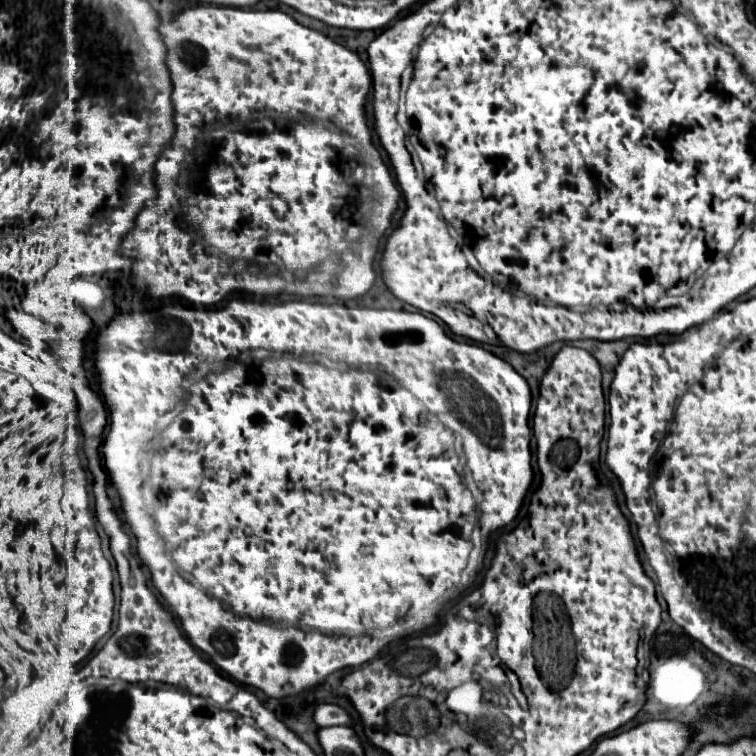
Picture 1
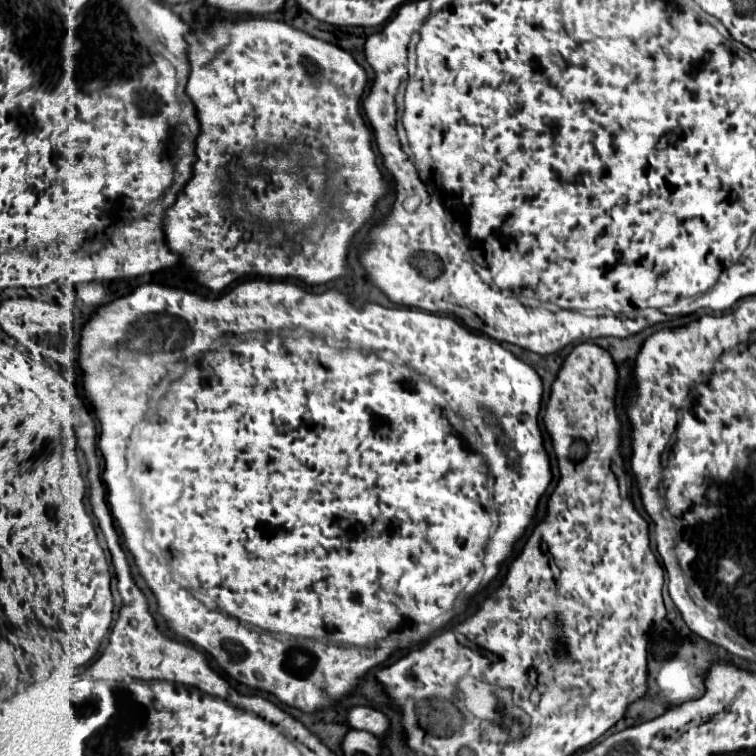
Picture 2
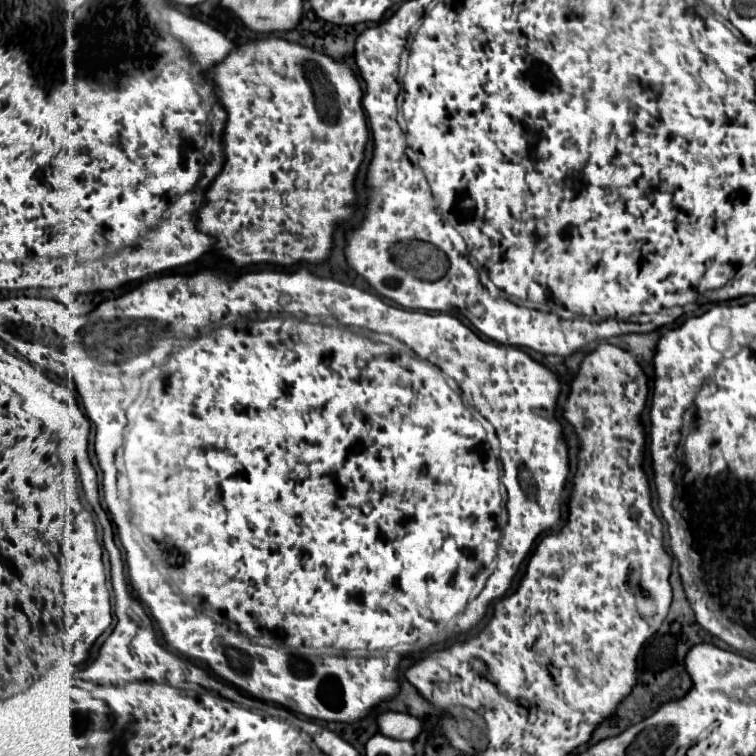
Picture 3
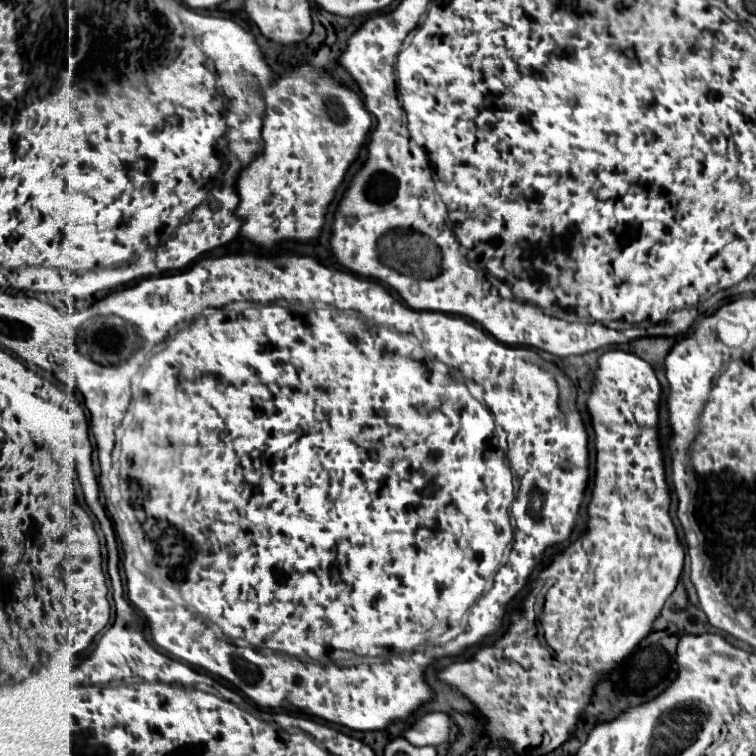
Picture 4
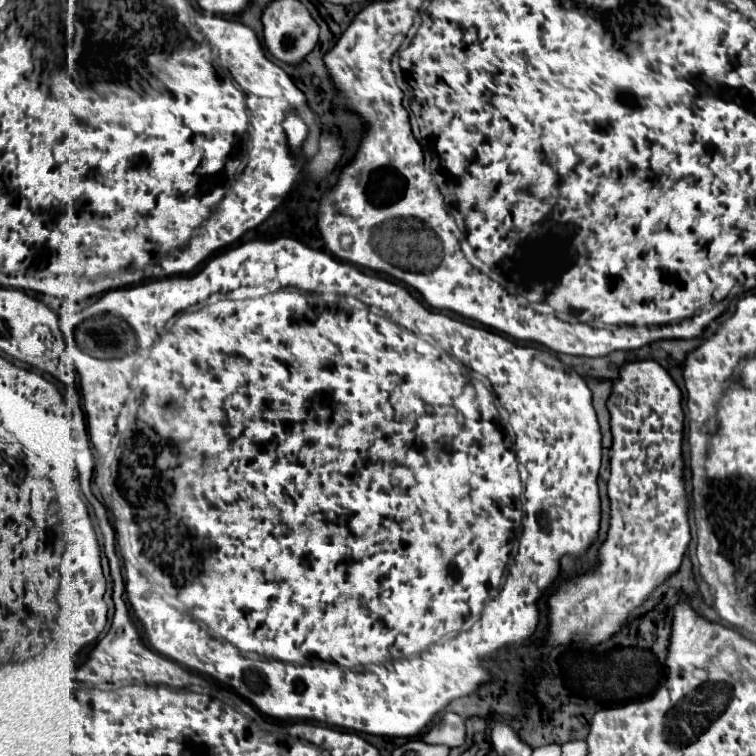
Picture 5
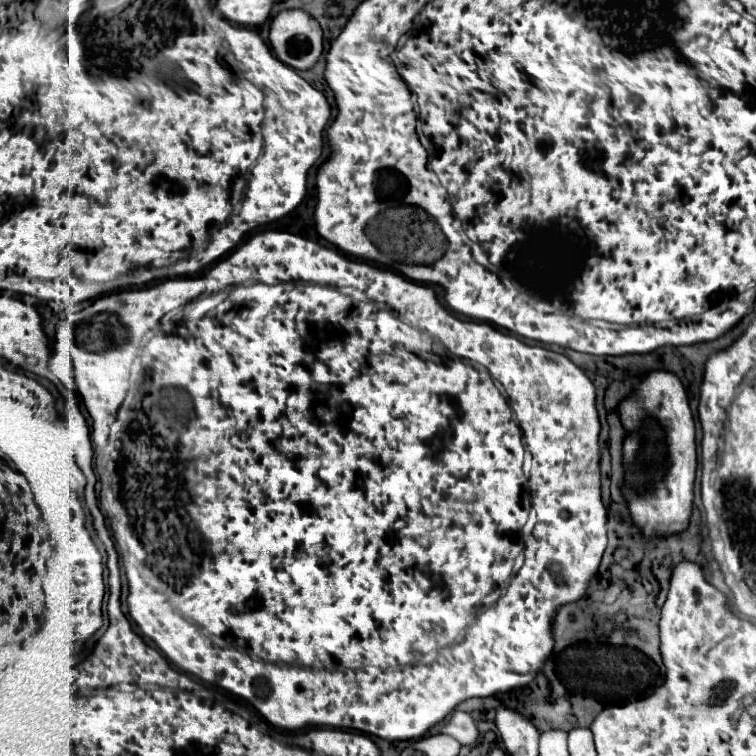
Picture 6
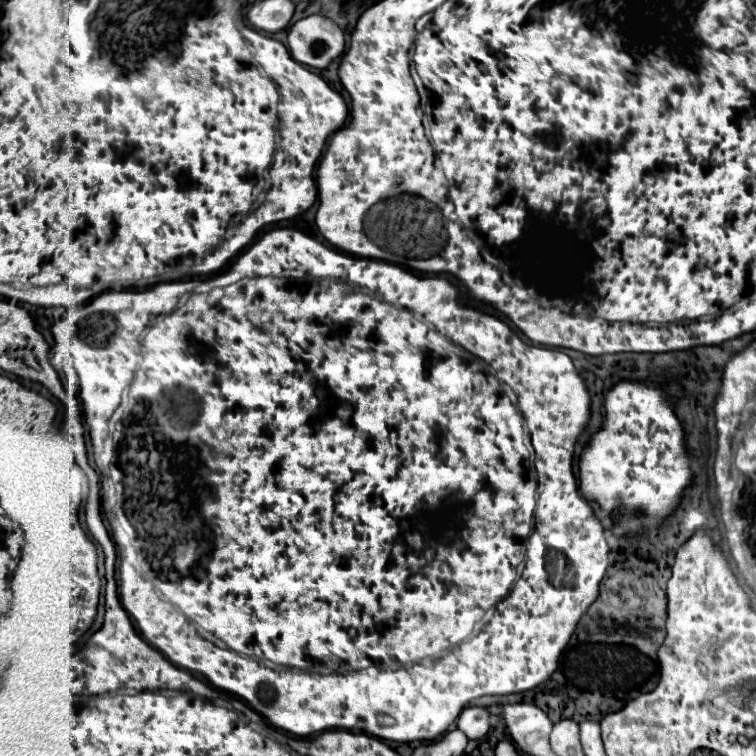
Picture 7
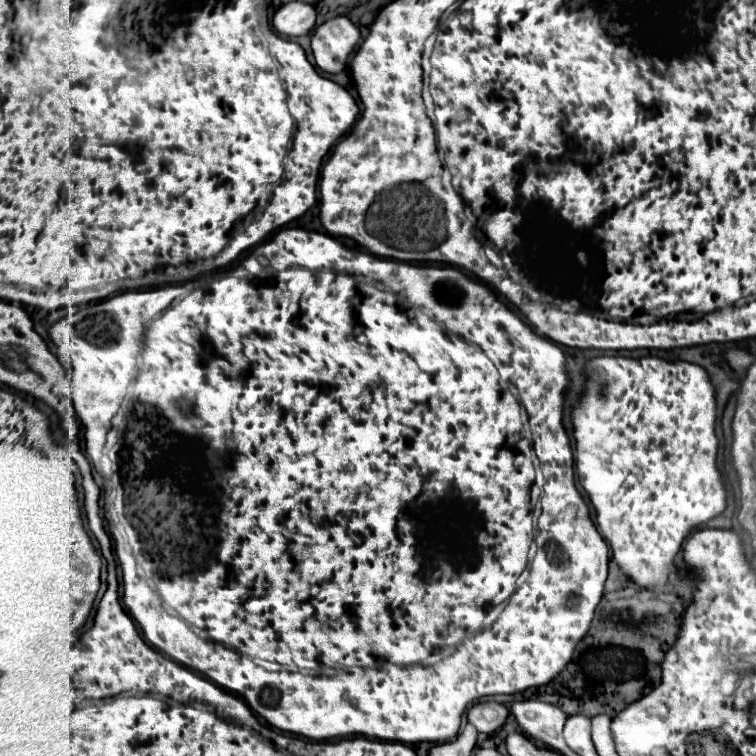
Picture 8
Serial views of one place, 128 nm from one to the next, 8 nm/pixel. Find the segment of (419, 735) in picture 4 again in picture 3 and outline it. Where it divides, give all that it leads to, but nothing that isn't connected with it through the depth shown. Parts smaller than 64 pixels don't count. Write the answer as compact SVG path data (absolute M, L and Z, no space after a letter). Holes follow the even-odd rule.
M384 710L374 716L378 732L396 740L414 740L422 732L422 722L414 716Z

